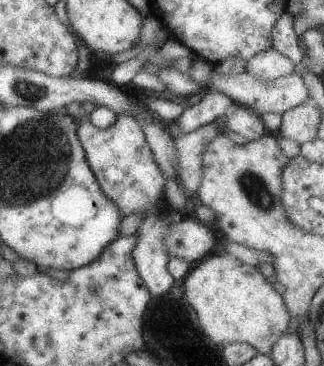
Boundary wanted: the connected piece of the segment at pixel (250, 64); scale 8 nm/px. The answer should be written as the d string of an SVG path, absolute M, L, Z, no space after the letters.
M269 47L265 51L251 56L251 59L245 63L244 71L257 79L271 81L293 73L293 69L296 68L290 59L281 55L279 51L275 51L273 47Z

